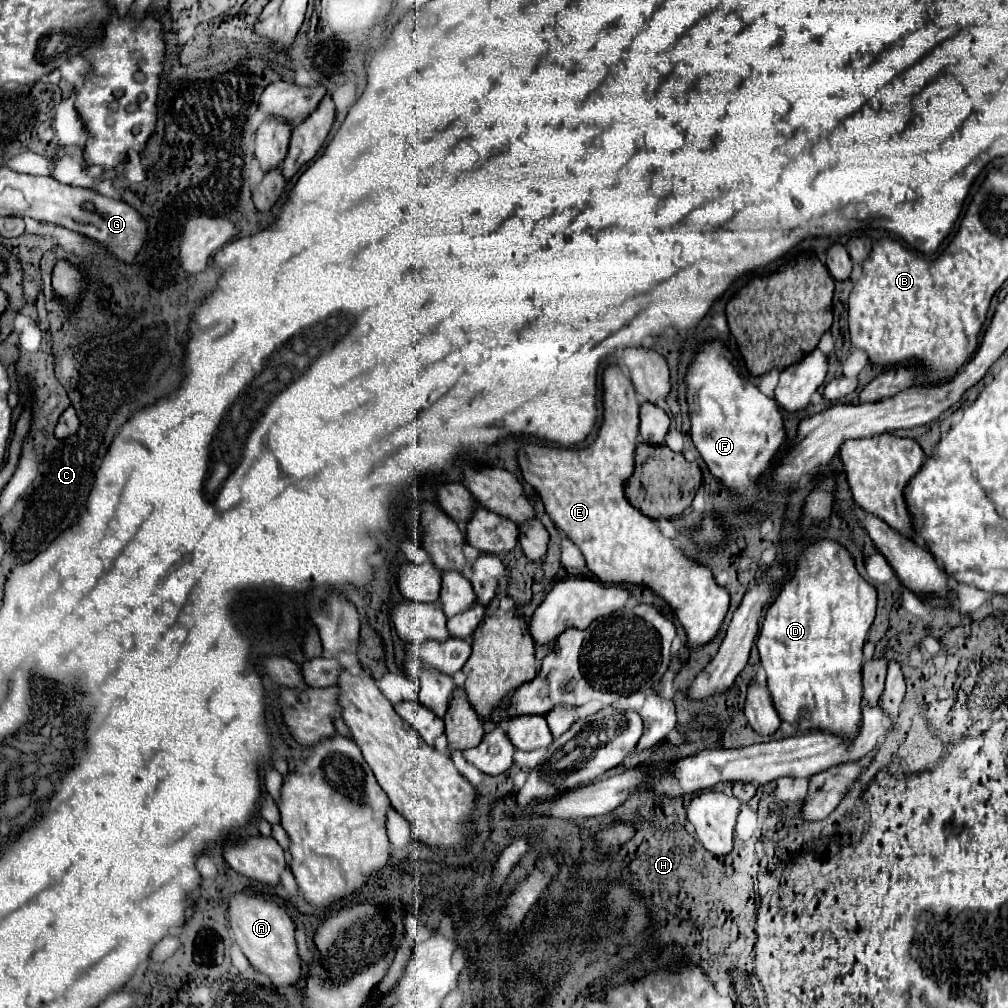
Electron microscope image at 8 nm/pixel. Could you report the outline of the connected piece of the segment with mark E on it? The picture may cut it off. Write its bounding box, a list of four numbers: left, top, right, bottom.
[518,366,730,650]

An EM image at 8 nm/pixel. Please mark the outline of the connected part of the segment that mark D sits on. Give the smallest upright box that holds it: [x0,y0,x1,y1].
[744,540,876,744]

